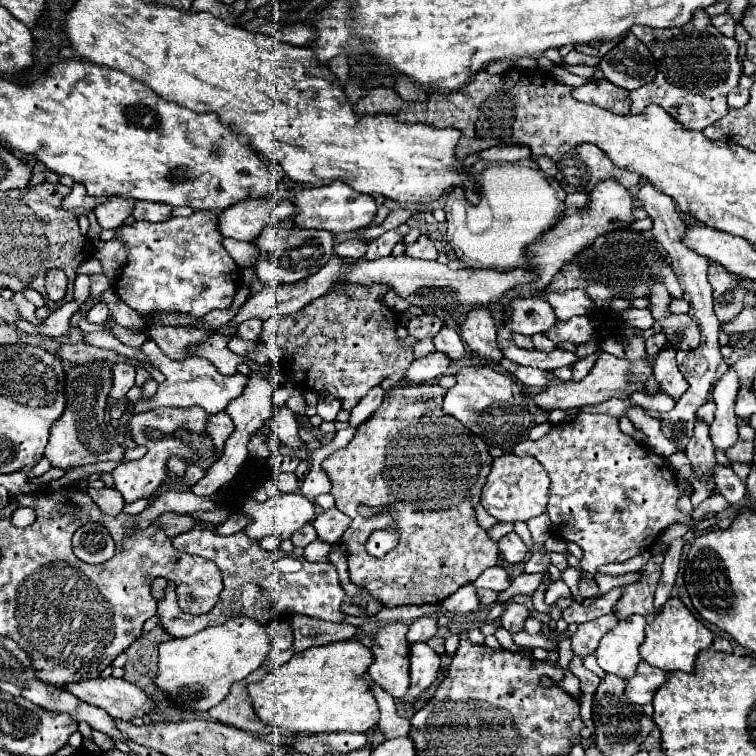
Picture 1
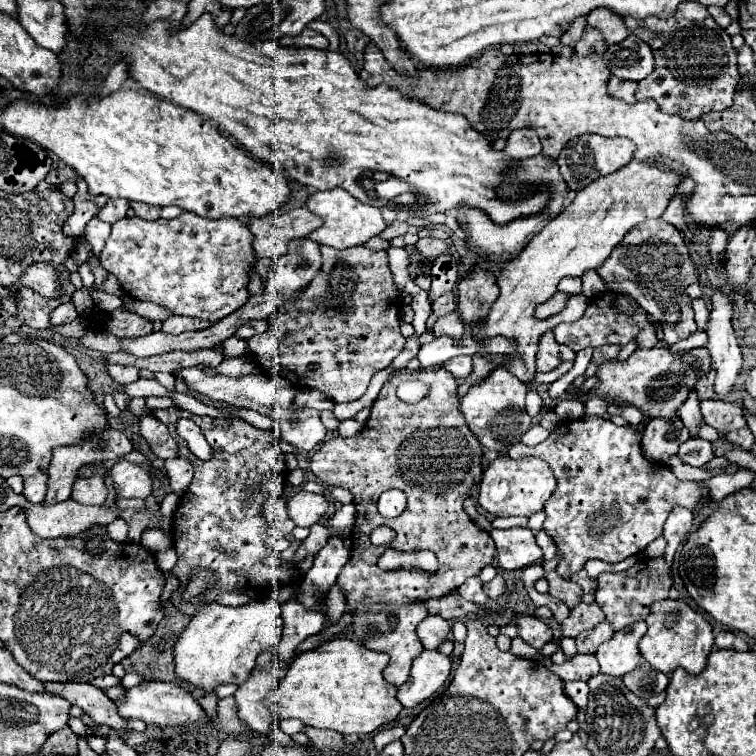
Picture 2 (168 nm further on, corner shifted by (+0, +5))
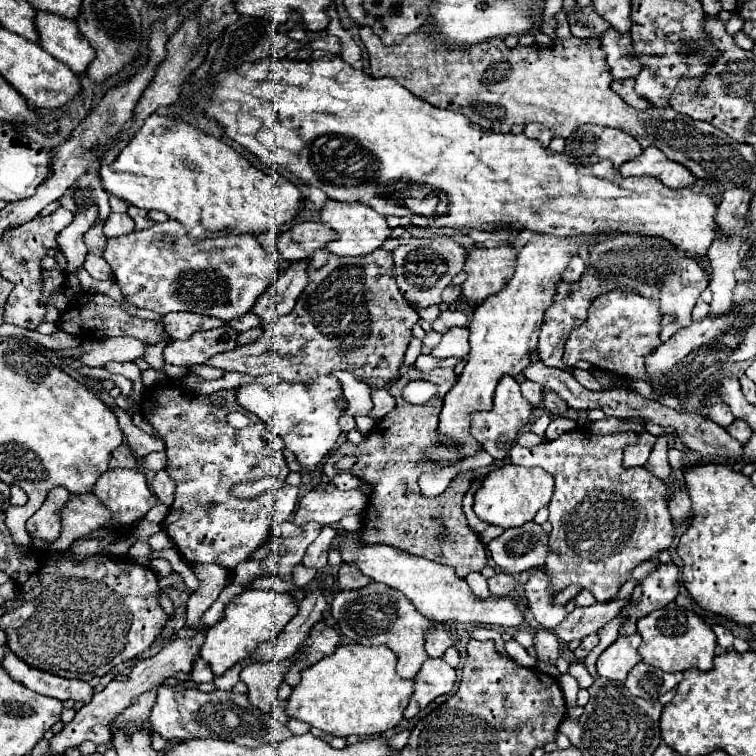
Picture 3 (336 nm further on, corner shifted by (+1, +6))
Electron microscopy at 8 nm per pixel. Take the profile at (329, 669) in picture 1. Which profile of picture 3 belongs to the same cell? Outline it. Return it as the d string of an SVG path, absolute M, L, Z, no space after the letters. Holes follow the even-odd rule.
M343 644L335 654L331 654L331 658L321 658L315 666L311 666L311 670L303 670L303 678L299 686L295 686L291 698L287 700L287 716L307 722L309 726L325 734L333 734L341 738L347 738L351 734L373 736L391 730L401 722L403 710L407 708L407 702L413 694L413 680L401 678L395 666L397 666L397 656L387 646L369 648L361 644Z

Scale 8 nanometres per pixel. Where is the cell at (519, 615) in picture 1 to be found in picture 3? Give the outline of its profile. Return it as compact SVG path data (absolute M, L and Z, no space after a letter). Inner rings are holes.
M539 630L535 634L535 650L537 650L537 658L541 662L549 662L549 664L555 664L557 658L561 656L555 634L547 632L547 630Z

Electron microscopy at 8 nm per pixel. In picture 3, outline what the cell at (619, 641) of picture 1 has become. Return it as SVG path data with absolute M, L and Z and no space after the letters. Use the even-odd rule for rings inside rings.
M639 634L633 636L619 636L597 660L599 676L607 680L625 682L629 670L641 662L637 648L641 646Z

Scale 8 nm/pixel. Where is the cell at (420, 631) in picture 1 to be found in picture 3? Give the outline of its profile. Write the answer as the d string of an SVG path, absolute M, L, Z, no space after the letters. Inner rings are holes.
M435 624L435 628L429 630L427 640L425 640L425 650L429 658L441 658L449 646L453 646L449 632L445 630L443 624Z

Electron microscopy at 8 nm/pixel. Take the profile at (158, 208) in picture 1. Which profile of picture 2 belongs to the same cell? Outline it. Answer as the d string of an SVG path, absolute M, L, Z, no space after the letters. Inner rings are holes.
M130 201L130 207L134 209L134 213L142 219L158 219L160 217L160 207L152 207L146 203L138 203L138 201Z

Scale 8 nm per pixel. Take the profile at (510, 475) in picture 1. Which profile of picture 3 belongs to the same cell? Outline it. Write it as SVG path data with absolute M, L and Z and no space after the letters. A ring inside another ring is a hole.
M507 464L491 470L475 492L475 514L493 526L501 528L517 528L525 522L531 522L539 508L547 506L553 496L553 478L543 468L521 468L515 464Z

